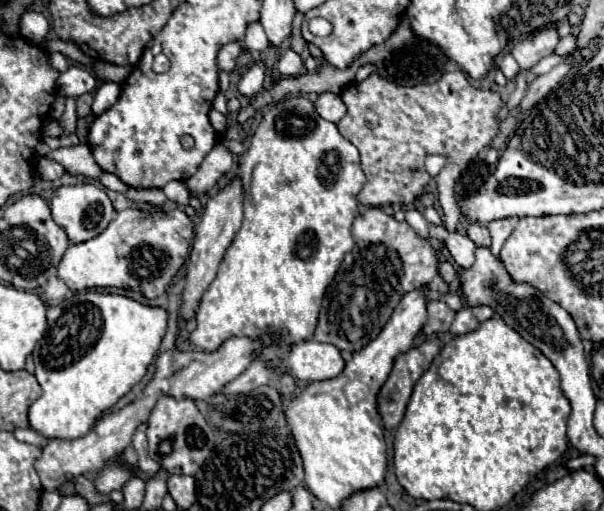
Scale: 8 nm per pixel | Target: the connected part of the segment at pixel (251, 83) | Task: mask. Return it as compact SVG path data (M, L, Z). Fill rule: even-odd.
M255 61L253 65L247 67L247 71L241 75L239 79L239 93L247 99L255 97L261 89L263 89L263 81L265 81L265 73L267 73L267 65L263 61Z

